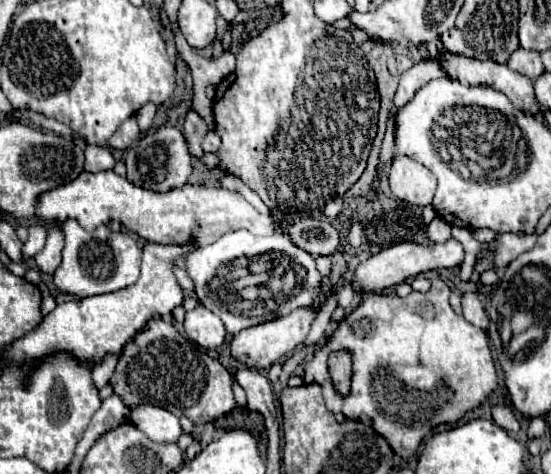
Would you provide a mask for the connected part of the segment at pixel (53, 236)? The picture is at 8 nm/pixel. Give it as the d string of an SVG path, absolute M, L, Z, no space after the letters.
M48 225L48 239L44 249L34 257L38 269L42 273L52 273L60 261L62 261L62 245L64 245L64 233L58 225Z

